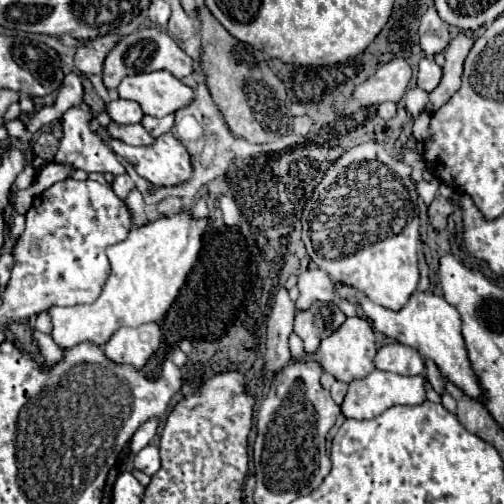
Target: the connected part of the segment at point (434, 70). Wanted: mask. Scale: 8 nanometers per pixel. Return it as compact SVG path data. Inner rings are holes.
M423 58L417 70L417 86L423 88L425 92L431 92L437 88L439 82L441 82L441 68L435 64L433 58Z

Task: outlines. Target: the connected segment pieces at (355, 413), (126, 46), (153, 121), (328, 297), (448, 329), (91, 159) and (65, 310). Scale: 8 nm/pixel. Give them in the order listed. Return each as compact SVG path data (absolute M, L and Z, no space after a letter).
M373 370L367 378L363 380L353 380L349 384L349 392L341 404L341 412L345 418L355 418L355 420L369 420L385 412L387 408L395 404L421 404L425 400L425 376L399 376L383 370Z
M143 28L129 36L125 36L105 58L103 68L103 82L109 90L117 88L125 76L141 74L141 72L155 72L155 70L169 70L175 78L191 76L193 72L193 58L187 56L171 36L159 28Z
M173 114L163 116L163 118L143 116L141 126L143 126L143 128L147 128L147 132L149 132L153 138L159 138L161 134L165 134L165 132L169 132L169 130L173 128Z
M321 268L305 270L303 274L299 274L299 284L297 286L299 286L299 292L301 292L299 300L295 302L297 310L309 308L317 300L323 300L323 302L335 300L335 282Z
M341 284L337 288L337 296L339 298L347 298L351 302L355 302L359 308L363 308L363 314L371 320L373 328L377 332L383 332L389 338L395 338L397 342L415 348L423 358L429 358L437 364L441 376L449 382L453 382L457 388L461 388L469 398L473 400L483 400L483 388L471 368L469 356L467 356L467 348L465 348L465 340L461 334L461 318L459 312L441 296L433 294L433 292L415 292L409 300L407 306L403 306L399 312L387 310L371 300L367 300L361 292L357 292L351 286Z
M77 106L63 114L63 138L55 154L55 162L81 168L85 172L111 172L115 176L125 174L115 152L111 152L107 142L91 132L87 114Z
M179 212L141 228L131 228L123 242L107 250L111 274L99 298L93 304L55 306L49 310L53 318L53 340L61 348L71 348L83 340L103 346L121 326L135 328L145 322L161 322L197 262L201 238L209 224L211 218L193 218L191 212Z

